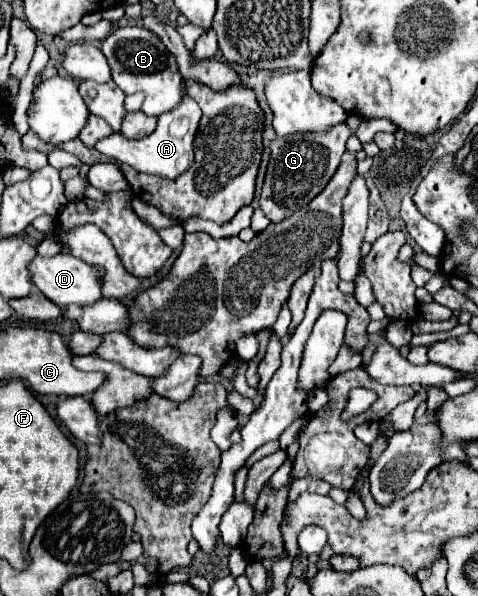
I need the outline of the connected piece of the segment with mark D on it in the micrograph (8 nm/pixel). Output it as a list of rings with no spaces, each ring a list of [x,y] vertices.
[[[55,255],[55,257],[35,257],[29,265],[31,271],[31,281],[33,285],[47,295],[57,305],[71,305],[67,301],[79,301],[77,305],[91,305],[101,299],[101,287],[103,287],[103,267],[91,267],[83,263],[81,259],[73,255]]]

